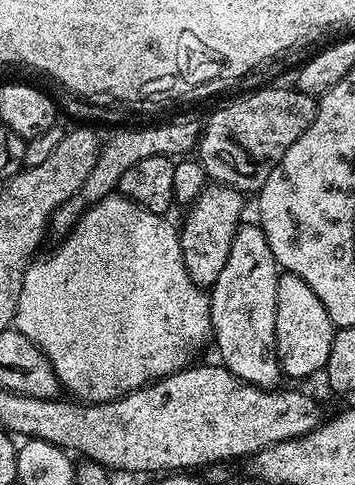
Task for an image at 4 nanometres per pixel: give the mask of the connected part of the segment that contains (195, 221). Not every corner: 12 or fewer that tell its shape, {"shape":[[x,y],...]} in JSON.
{"shape":[[207,185],[178,228],[197,286],[217,281],[237,229],[244,192]]}

